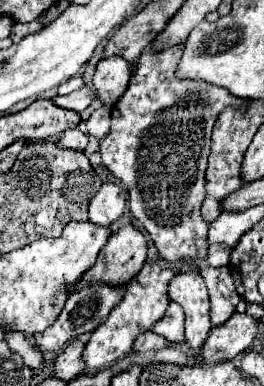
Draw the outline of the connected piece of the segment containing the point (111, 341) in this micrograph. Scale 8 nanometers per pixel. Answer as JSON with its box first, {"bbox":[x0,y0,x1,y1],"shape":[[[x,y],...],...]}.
{"bbox":[82,263,177,369],"shape":[[[144,263],[144,267],[138,271],[138,275],[132,279],[132,283],[126,287],[122,301],[114,307],[114,311],[110,311],[110,315],[104,319],[104,323],[100,323],[100,327],[96,327],[96,331],[92,333],[92,337],[84,349],[84,355],[82,355],[86,367],[104,369],[104,367],[110,367],[114,361],[128,355],[134,339],[140,333],[152,329],[152,325],[164,315],[164,311],[170,303],[168,283],[175,274],[177,274],[176,270],[162,269],[156,263]]]}

